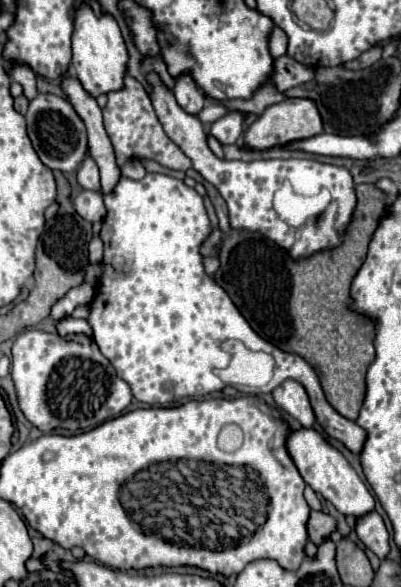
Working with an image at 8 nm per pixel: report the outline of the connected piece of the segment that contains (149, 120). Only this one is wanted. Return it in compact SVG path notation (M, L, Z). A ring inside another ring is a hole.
M125 75L123 89L109 91L107 97L109 97L109 101L103 107L103 125L111 139L111 145L115 149L115 159L117 159L119 167L123 167L129 159L135 159L135 157L153 159L169 169L179 169L179 171L187 171L191 167L191 159L165 135L163 127L153 111L149 95L137 79Z

